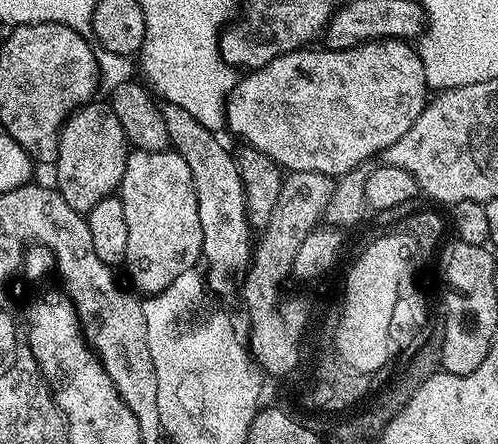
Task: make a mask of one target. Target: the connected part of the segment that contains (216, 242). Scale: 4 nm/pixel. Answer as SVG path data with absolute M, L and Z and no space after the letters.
M161 105L161 114L167 123L167 135L172 152L183 155L187 167L191 167L191 179L195 187L195 199L199 207L199 227L203 227L201 255L209 264L207 289L217 297L229 297L238 292L239 278L248 270L255 253L255 237L252 237L249 212L245 206L245 185L237 169L234 154L225 150L214 130L203 127L195 115L183 111L177 105Z

